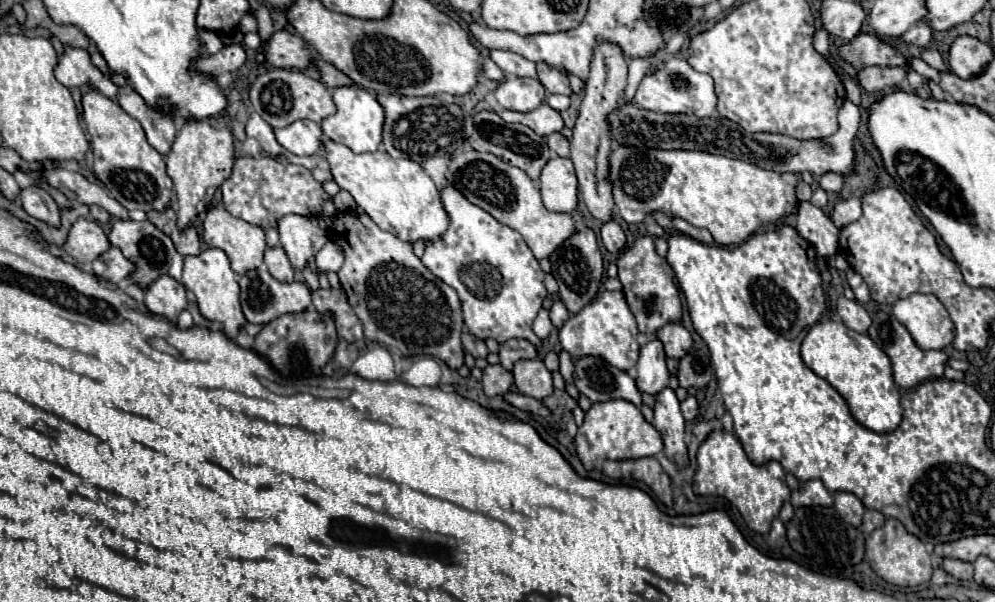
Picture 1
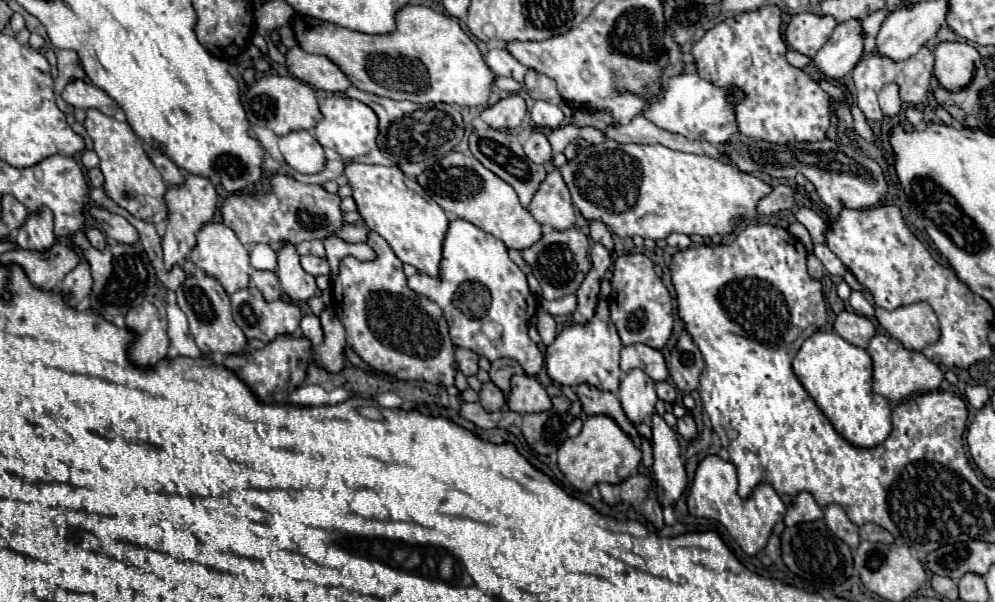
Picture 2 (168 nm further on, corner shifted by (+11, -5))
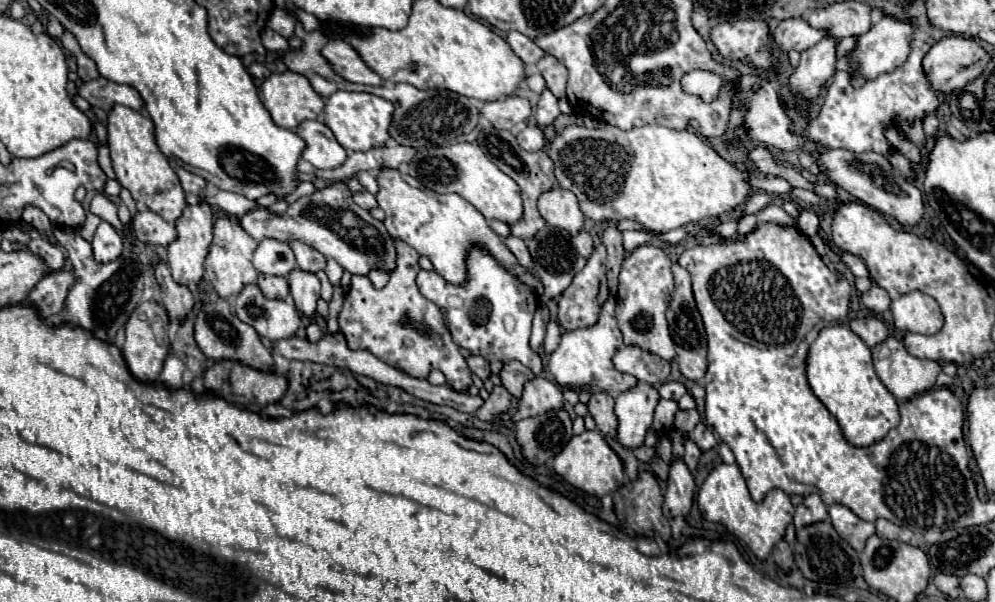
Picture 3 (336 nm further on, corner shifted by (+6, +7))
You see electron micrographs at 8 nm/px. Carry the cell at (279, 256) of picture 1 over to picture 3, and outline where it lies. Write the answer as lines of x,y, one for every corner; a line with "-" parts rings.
261,273
257,285
267,299
287,299
289,297
289,285
285,277
273,277
273,275

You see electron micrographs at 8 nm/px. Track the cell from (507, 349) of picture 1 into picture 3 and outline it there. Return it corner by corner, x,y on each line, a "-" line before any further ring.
517,361
507,363
507,365
503,367
503,371
501,371
503,387
505,387
515,399
519,399
519,395
523,393
523,385
525,385
527,381
531,381
533,377
535,377
535,375
533,375
527,367
523,367
521,363
517,363

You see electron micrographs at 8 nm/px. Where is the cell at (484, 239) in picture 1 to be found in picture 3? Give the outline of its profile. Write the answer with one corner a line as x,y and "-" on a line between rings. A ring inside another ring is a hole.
481,247
471,249
467,263
469,263
469,277
463,287
447,283
435,271
419,271
417,275
419,291
423,293
423,297
427,297
439,309
445,311
445,321
455,343
469,355
479,355
487,361
501,361
501,363
519,361
535,375
541,373
543,369
541,357
537,355
537,351
529,347
531,319
539,303
537,297
-
451,301
461,301
461,305
453,307

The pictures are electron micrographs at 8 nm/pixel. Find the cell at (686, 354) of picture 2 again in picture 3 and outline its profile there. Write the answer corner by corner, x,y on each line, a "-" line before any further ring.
673,265
673,277
675,277
675,291
673,297
669,299
667,305
667,321
669,321
669,331
671,331
671,339
675,341
675,351
677,351
677,363
681,373
691,379
691,381
699,381
705,377
707,373
707,339
705,339
705,327
701,321
701,315
695,307
695,299
693,299
693,291
691,291
691,275
681,267
681,265

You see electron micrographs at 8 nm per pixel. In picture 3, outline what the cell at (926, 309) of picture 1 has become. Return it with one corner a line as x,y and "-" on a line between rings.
921,291
901,295
891,303
895,327
901,331
933,335
943,327
943,315
937,301

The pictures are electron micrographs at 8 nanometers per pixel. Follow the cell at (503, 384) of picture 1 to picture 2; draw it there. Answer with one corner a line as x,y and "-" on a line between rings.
486,381
482,383
482,389
480,389
480,405
486,409
486,411
498,411
504,407
504,393
492,383
492,381

